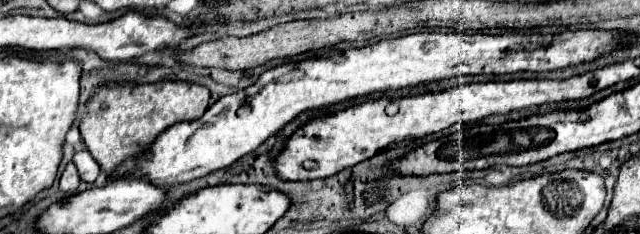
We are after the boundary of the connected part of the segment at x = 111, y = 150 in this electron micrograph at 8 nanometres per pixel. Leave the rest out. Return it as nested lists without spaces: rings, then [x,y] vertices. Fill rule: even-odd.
[[[159,81],[151,85],[115,85],[97,87],[89,99],[89,111],[81,119],[79,129],[87,151],[99,163],[107,177],[127,159],[145,155],[151,143],[171,125],[181,121],[197,121],[209,107],[209,89],[185,81]]]

